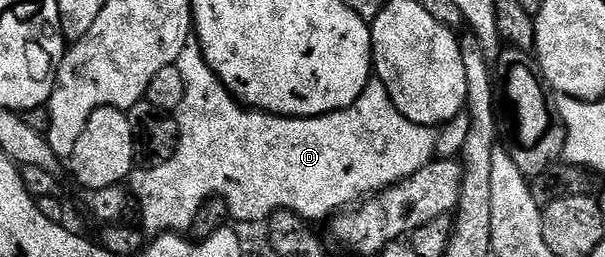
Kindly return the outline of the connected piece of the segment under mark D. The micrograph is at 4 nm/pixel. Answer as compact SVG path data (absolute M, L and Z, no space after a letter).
M198 39L186 42L176 66L184 86L181 104L173 114L178 124L178 144L165 162L151 170L136 169L129 178L132 199L141 214L146 235L188 231L199 208L212 198L219 198L226 204L228 217L233 222L262 223L279 210L288 210L304 220L330 219L354 207L360 200L396 186L436 157L440 131L434 126L422 126L406 119L394 107L389 92L378 80L368 82L365 92L343 110L316 118L280 118L277 114L264 114L235 101L209 68Z

